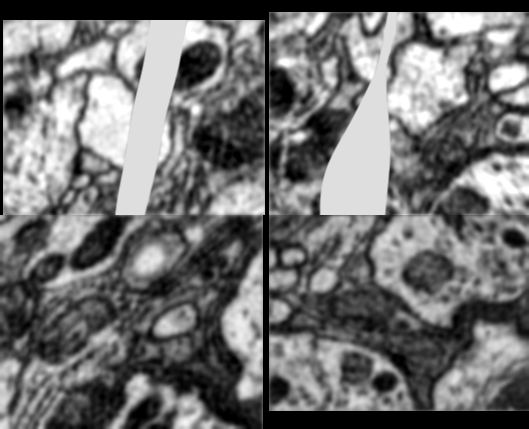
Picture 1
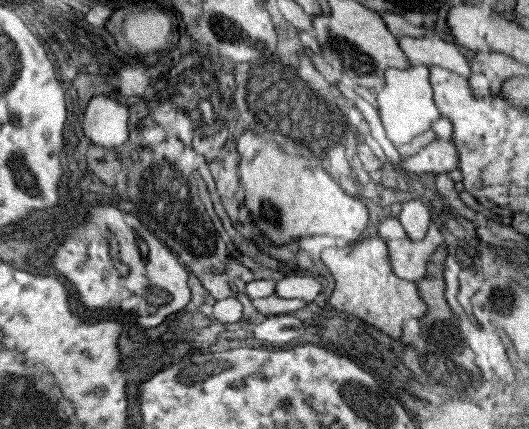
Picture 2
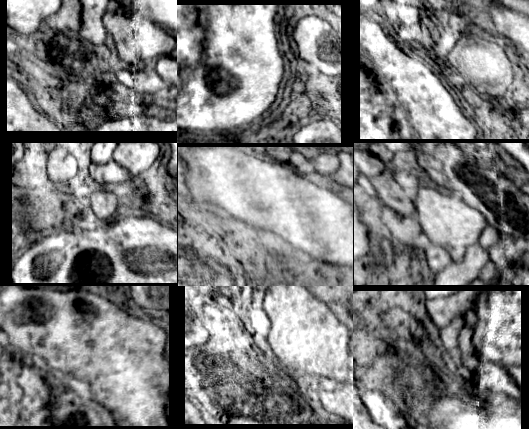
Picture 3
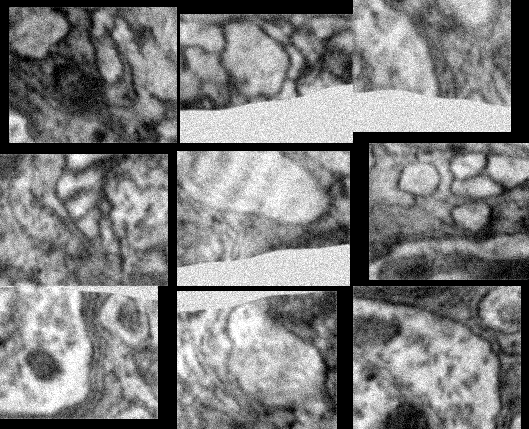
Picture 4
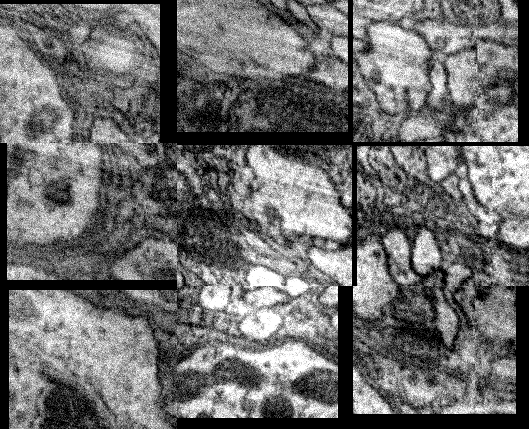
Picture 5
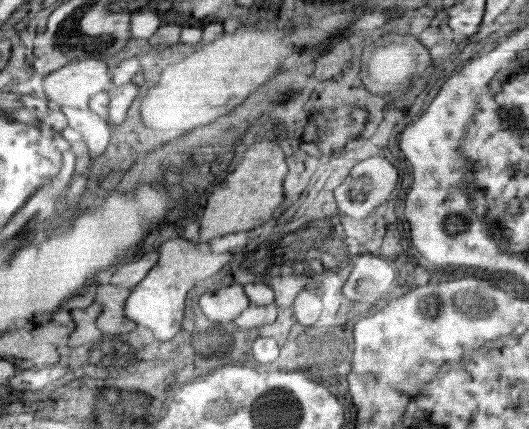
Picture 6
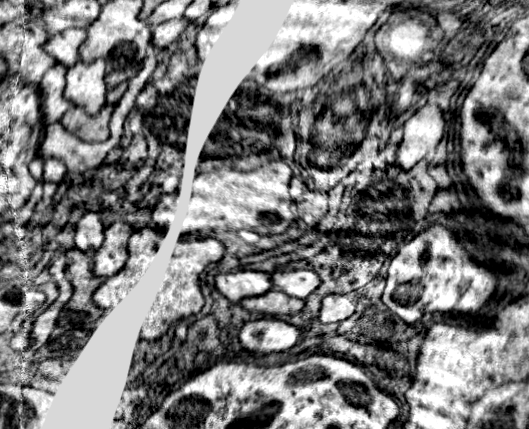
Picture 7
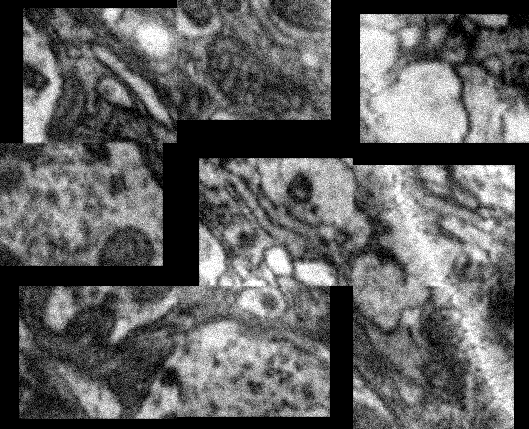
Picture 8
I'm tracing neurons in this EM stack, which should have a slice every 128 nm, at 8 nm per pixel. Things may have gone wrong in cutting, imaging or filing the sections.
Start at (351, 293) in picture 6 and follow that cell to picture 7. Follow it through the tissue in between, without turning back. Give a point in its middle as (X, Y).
(434, 271)

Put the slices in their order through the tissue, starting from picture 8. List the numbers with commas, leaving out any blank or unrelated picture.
8, 1, 2, 7, 5, 4, 3, 6

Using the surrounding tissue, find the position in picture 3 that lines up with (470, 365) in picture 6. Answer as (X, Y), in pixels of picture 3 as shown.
(44, 371)

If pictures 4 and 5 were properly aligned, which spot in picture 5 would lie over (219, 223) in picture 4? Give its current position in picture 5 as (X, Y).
(215, 86)

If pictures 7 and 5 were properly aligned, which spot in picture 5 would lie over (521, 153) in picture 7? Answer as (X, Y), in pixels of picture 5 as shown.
(29, 151)

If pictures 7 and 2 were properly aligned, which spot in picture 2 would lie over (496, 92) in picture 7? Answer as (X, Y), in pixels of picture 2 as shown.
(41, 103)

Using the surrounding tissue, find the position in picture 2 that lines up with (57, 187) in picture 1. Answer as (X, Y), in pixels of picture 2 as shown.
(473, 166)

